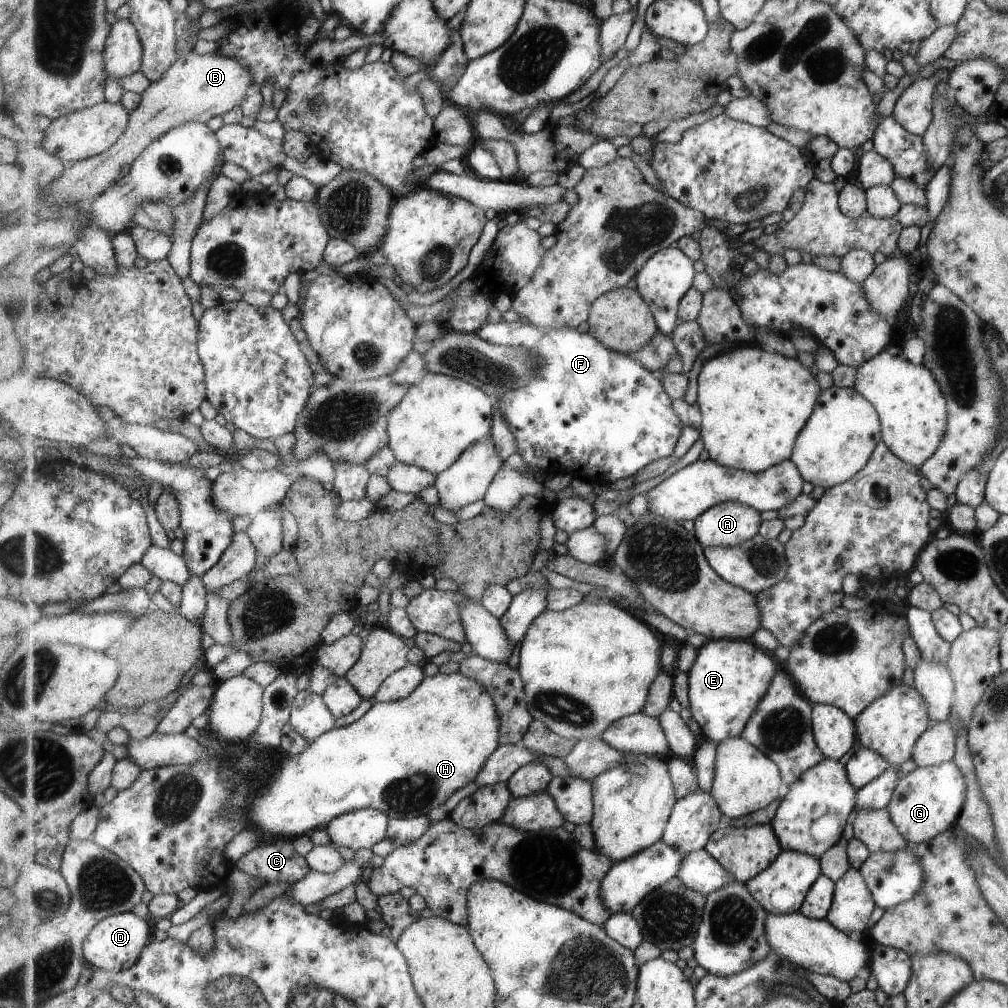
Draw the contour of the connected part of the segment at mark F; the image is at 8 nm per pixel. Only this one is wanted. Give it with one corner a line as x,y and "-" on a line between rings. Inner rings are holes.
517,320
517,322
488,322
485,326
481,326
476,333
483,341
489,342
495,345
509,346
509,348
529,348
533,350
535,356
539,356
540,362
537,362
537,372
533,372
533,376
529,380
522,379
517,382
517,388
505,392
503,396
497,396
496,408
501,410
505,422
509,424
512,435
517,440
517,453
527,463
529,468
537,468
541,473
547,477
557,474
573,474
575,479
585,479
593,484
599,486
609,485
617,480
632,477
636,472
639,472
642,468
645,468
647,464
655,462
660,458
671,456
675,446
677,446
677,440
683,432
684,423
681,418
675,414
673,410
673,399
667,393
664,384
658,379
657,374
651,372
649,368
645,368
645,364
639,364
639,360
631,358
627,354
622,354
606,348
595,336
592,336
587,332
579,332
575,328
541,328
541,326
535,326
531,322
524,322
523,320

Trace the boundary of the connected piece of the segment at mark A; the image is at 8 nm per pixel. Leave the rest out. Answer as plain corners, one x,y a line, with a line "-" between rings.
719,502
696,519
695,532
701,545
735,547
760,534
761,512
741,502

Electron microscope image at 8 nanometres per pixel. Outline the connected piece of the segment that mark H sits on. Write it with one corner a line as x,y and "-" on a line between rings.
454,672
450,675
435,673
425,677
423,682
407,698
391,702
375,703
369,712
366,712
359,720
344,727
335,727
325,734
317,737
311,744
297,756
285,756
276,764
276,770
270,773
264,786
261,796
257,796
250,803
248,817
252,829
256,830
267,840
277,840
279,838
291,838
303,836
305,833
311,834
317,828
326,826
337,816
358,811
361,809
374,808
384,812
390,819
409,819
427,815
431,810
443,806
459,788
475,782
479,772
484,768
489,756
500,746
501,722
499,713
496,711
496,704
489,692
480,686
477,679
473,680
470,676
465,676
462,672

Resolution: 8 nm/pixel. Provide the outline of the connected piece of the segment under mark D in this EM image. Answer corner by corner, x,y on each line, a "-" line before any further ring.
119,913
105,918
97,924
96,928
86,937
84,943
84,956
87,965
93,969
108,972
129,970
140,960
144,949
153,942
151,926
147,918
139,918
137,914

